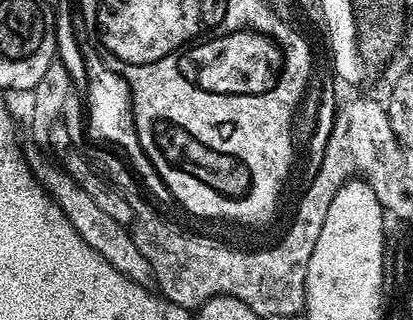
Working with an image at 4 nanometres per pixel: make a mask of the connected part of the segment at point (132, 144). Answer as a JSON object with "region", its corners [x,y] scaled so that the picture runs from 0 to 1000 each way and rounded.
{"region":[[[215,116],[191,119],[189,141],[208,219],[203,372],[213,388],[213,422],[218,416],[223,431],[249,434],[257,447],[278,447],[315,494],[317,516],[344,544],[346,578],[341,575],[341,581],[356,600],[363,594],[373,606],[370,631],[409,638],[416,622],[412,594],[397,578],[397,566],[378,541],[373,519],[358,503],[334,438],[324,388],[324,344],[320,341],[320,291],[310,278],[310,253],[300,253],[300,241],[291,241],[291,228],[281,228],[271,216],[262,216],[262,203],[252,203],[242,166],[232,166],[232,141],[223,141]]]}

